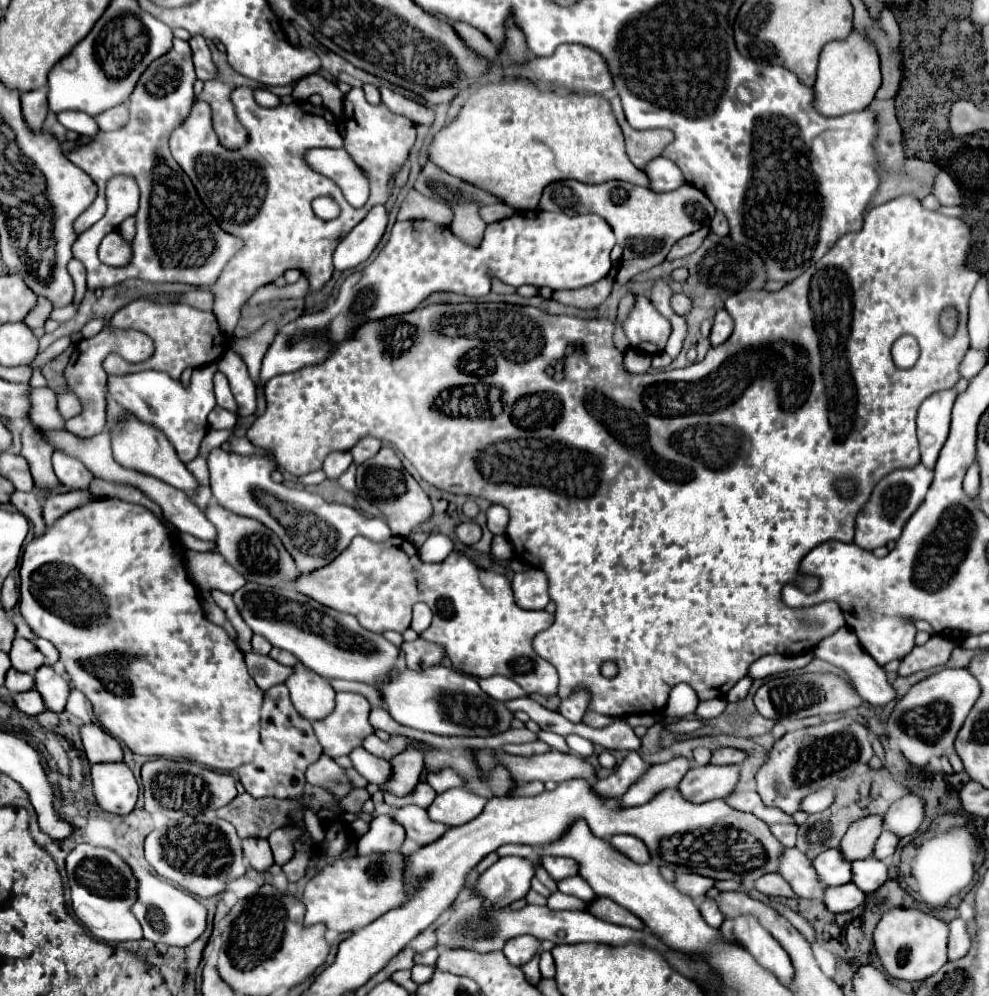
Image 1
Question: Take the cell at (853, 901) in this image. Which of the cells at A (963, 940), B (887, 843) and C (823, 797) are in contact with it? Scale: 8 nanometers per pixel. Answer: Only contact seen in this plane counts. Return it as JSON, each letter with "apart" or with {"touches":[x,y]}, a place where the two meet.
{"A":"apart","B":"apart","C":"apart"}

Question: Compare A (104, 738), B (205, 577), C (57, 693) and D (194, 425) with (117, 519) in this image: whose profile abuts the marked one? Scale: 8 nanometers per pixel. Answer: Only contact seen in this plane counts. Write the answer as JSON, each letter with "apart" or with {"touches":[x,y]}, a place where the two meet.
{"A":{"touches":[111,734]},"B":{"touches":[187,572]},"C":{"touches":[66,677]},"D":"apart"}

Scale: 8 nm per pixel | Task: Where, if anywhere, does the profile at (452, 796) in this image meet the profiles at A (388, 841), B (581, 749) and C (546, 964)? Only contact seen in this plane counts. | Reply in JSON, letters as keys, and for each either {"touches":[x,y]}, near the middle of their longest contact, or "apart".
{"A":"apart","B":"apart","C":"apart"}

